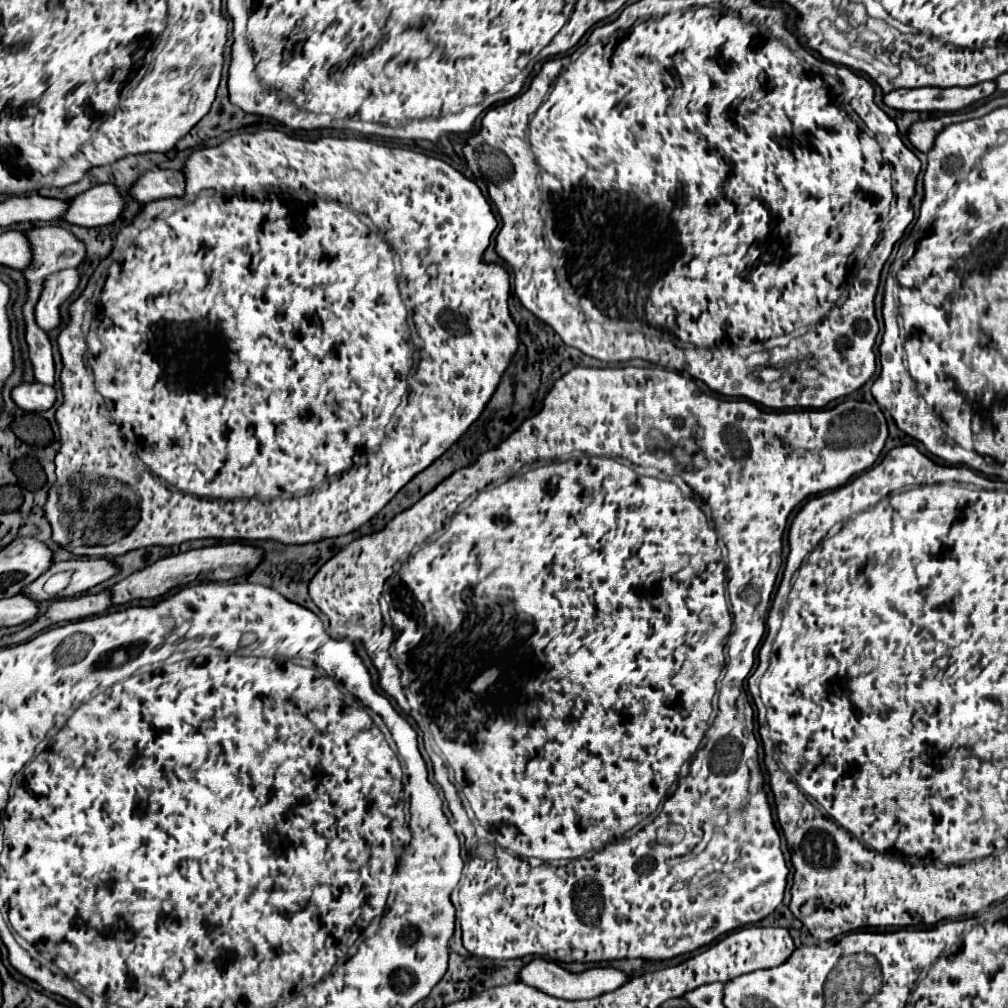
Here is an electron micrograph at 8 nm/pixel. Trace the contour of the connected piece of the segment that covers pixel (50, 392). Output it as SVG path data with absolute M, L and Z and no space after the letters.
M22 383L12 389L12 399L20 409L40 413L56 403L56 389L42 383Z

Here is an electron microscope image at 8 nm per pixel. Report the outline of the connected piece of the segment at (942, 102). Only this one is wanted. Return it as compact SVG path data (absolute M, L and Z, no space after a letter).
M984 81L972 87L918 87L918 89L898 89L884 95L884 103L900 111L960 111L974 101L986 99L996 91L994 81Z

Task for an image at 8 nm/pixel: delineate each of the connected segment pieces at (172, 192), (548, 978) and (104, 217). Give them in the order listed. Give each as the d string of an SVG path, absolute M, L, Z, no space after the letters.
M156 169L144 173L136 185L132 187L132 195L142 201L158 201L158 199L168 199L168 197L182 197L186 191L186 175L182 171L174 169Z
M534 959L520 971L520 981L530 985L530 987L542 989L544 993L550 993L552 997L574 1001L574 999L592 999L592 997L610 993L610 991L626 985L630 981L630 975L616 969L616 967L592 967L592 969L586 969L582 973L572 973L572 971L566 971L564 967L560 967L554 961Z
M114 183L96 185L70 203L70 213L66 213L66 221L82 227L100 227L114 223L126 207L126 199Z

